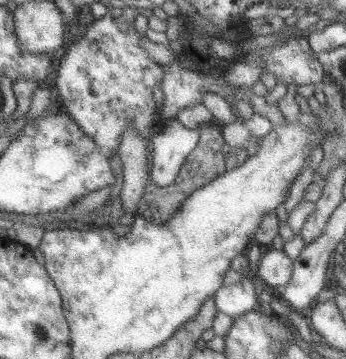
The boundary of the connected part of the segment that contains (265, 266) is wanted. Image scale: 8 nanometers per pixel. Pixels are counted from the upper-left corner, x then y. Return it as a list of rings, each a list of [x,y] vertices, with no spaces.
[[[266,248],[259,263],[255,266],[259,277],[267,288],[283,289],[293,278],[295,259],[292,259],[283,249]]]

